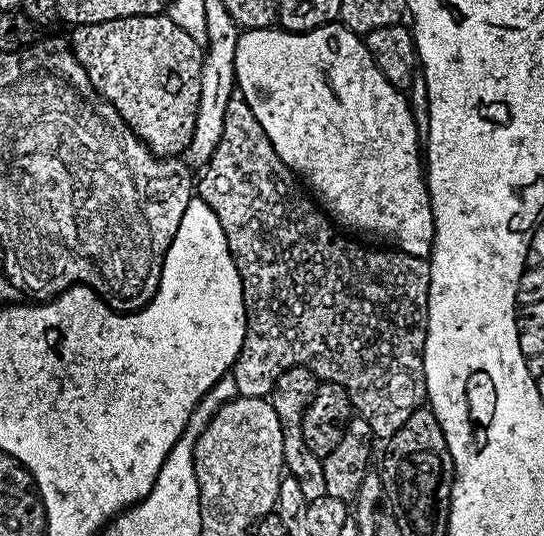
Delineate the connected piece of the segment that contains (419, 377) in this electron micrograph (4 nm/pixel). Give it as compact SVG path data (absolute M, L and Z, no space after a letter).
M233 97L226 105L221 141L218 142L218 147L214 151L208 166L202 170L200 175L202 175L201 179L198 178L195 183L196 194L216 214L217 221L220 222L221 229L225 233L229 253L233 257L239 280L243 286L245 330L243 332L243 344L233 368L239 395L253 397L254 399L269 396L269 402L273 405L273 409L281 421L281 445L283 446L283 465L286 474L292 475L297 481L298 487L301 488L301 494L305 496L305 501L308 504L312 503L327 495L325 493L325 469L323 468L322 459L318 459L309 449L309 445L305 445L305 433L301 433L301 425L303 424L305 409L309 405L309 401L313 401L313 393L319 388L320 381L336 383L344 387L351 398L352 408L365 421L369 421L372 436L376 440L380 439L380 441L391 439L393 433L397 433L397 429L401 429L401 425L405 425L405 421L409 421L409 417L413 412L418 407L424 406L427 397L427 378L425 377L425 365L423 364L423 350L427 340L427 298L429 297L429 285L431 284L431 264L427 259L413 257L404 251L394 249L370 251L369 248L362 247L361 244L354 243L351 239L346 239L346 237L351 237L337 230L336 224L320 210L316 200L301 186L295 172L285 165L285 161L281 161L278 157L276 150L273 149L272 142L269 141L269 137L261 128L261 123L257 121L252 109L241 97Z

